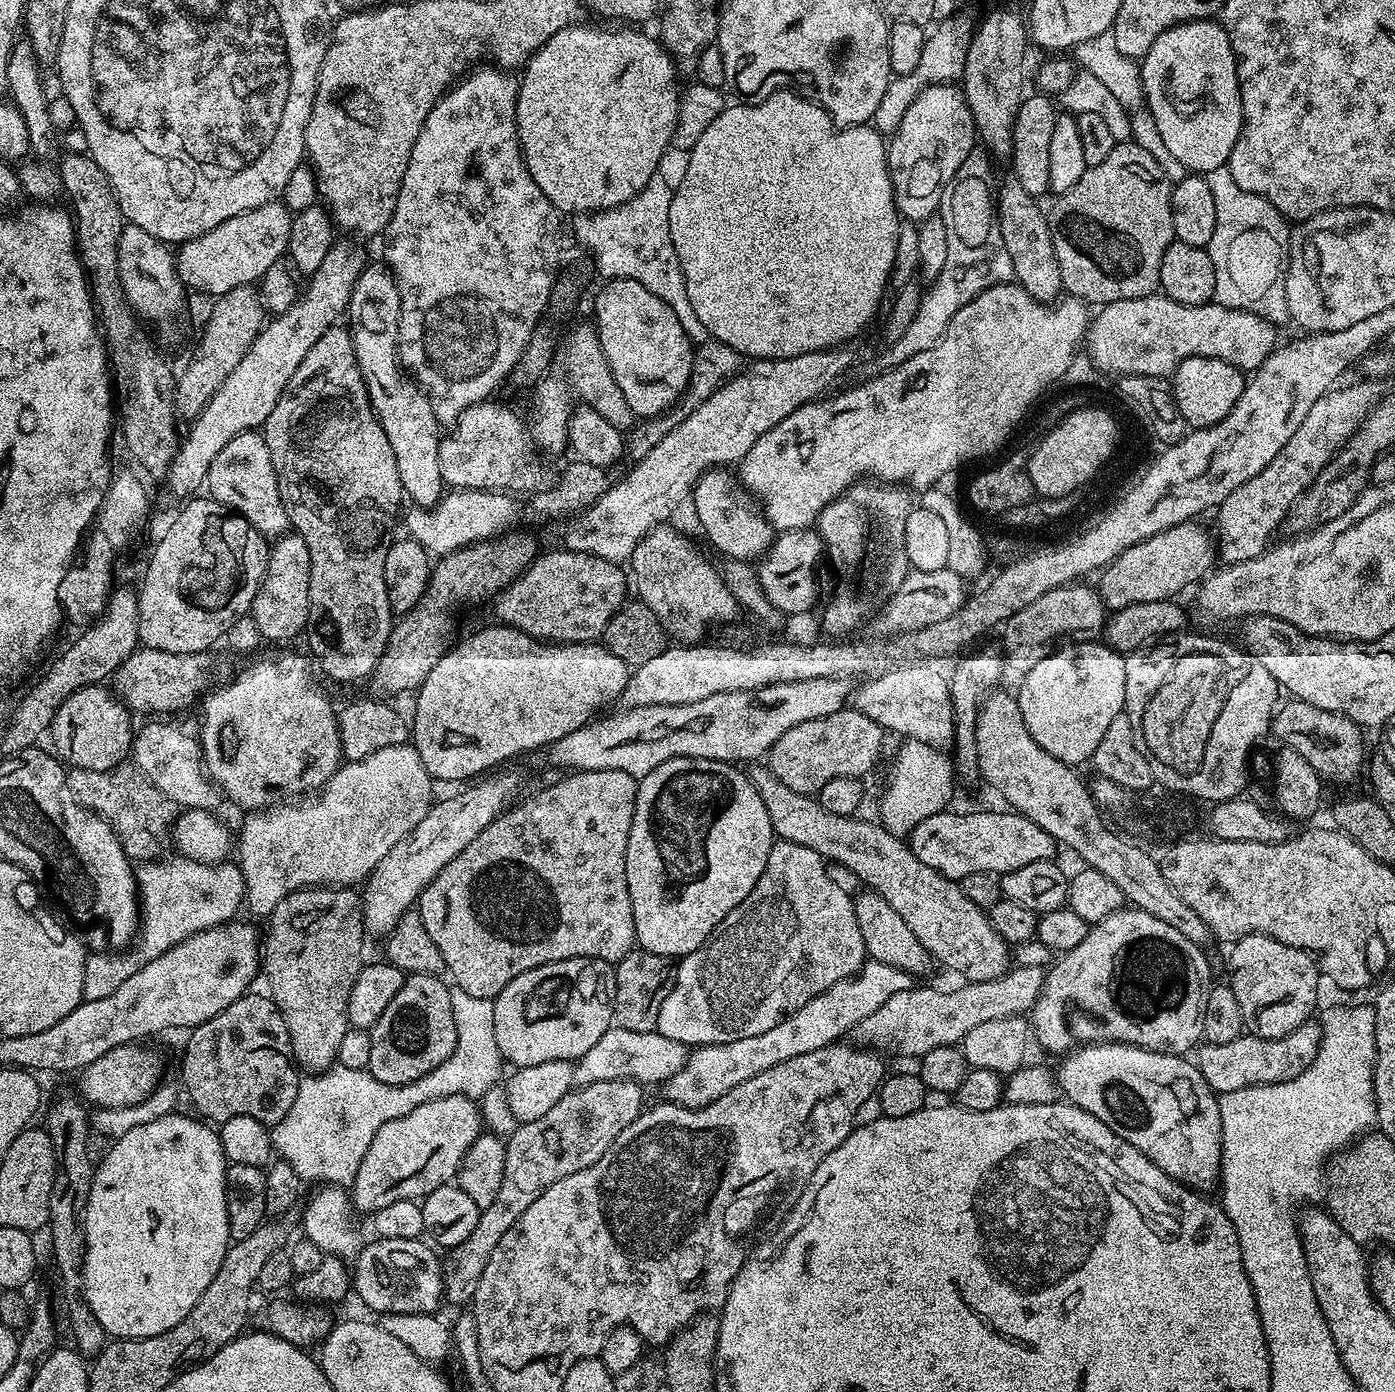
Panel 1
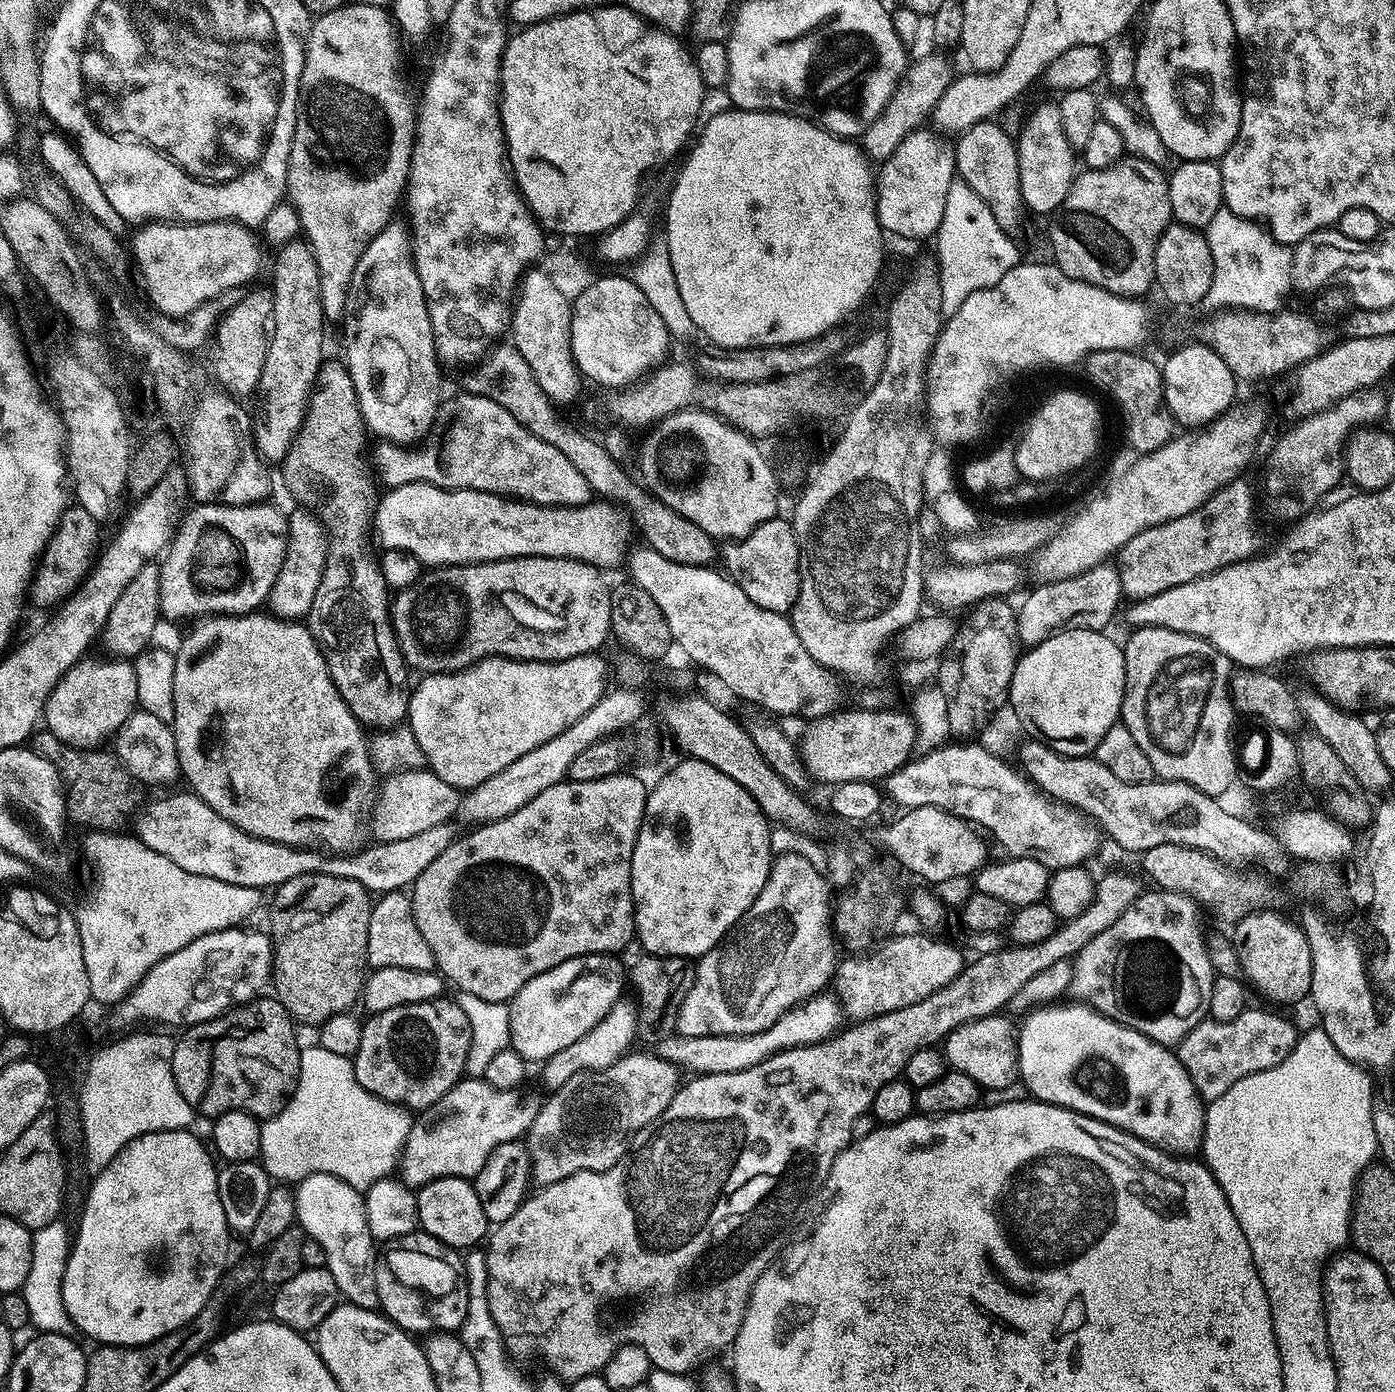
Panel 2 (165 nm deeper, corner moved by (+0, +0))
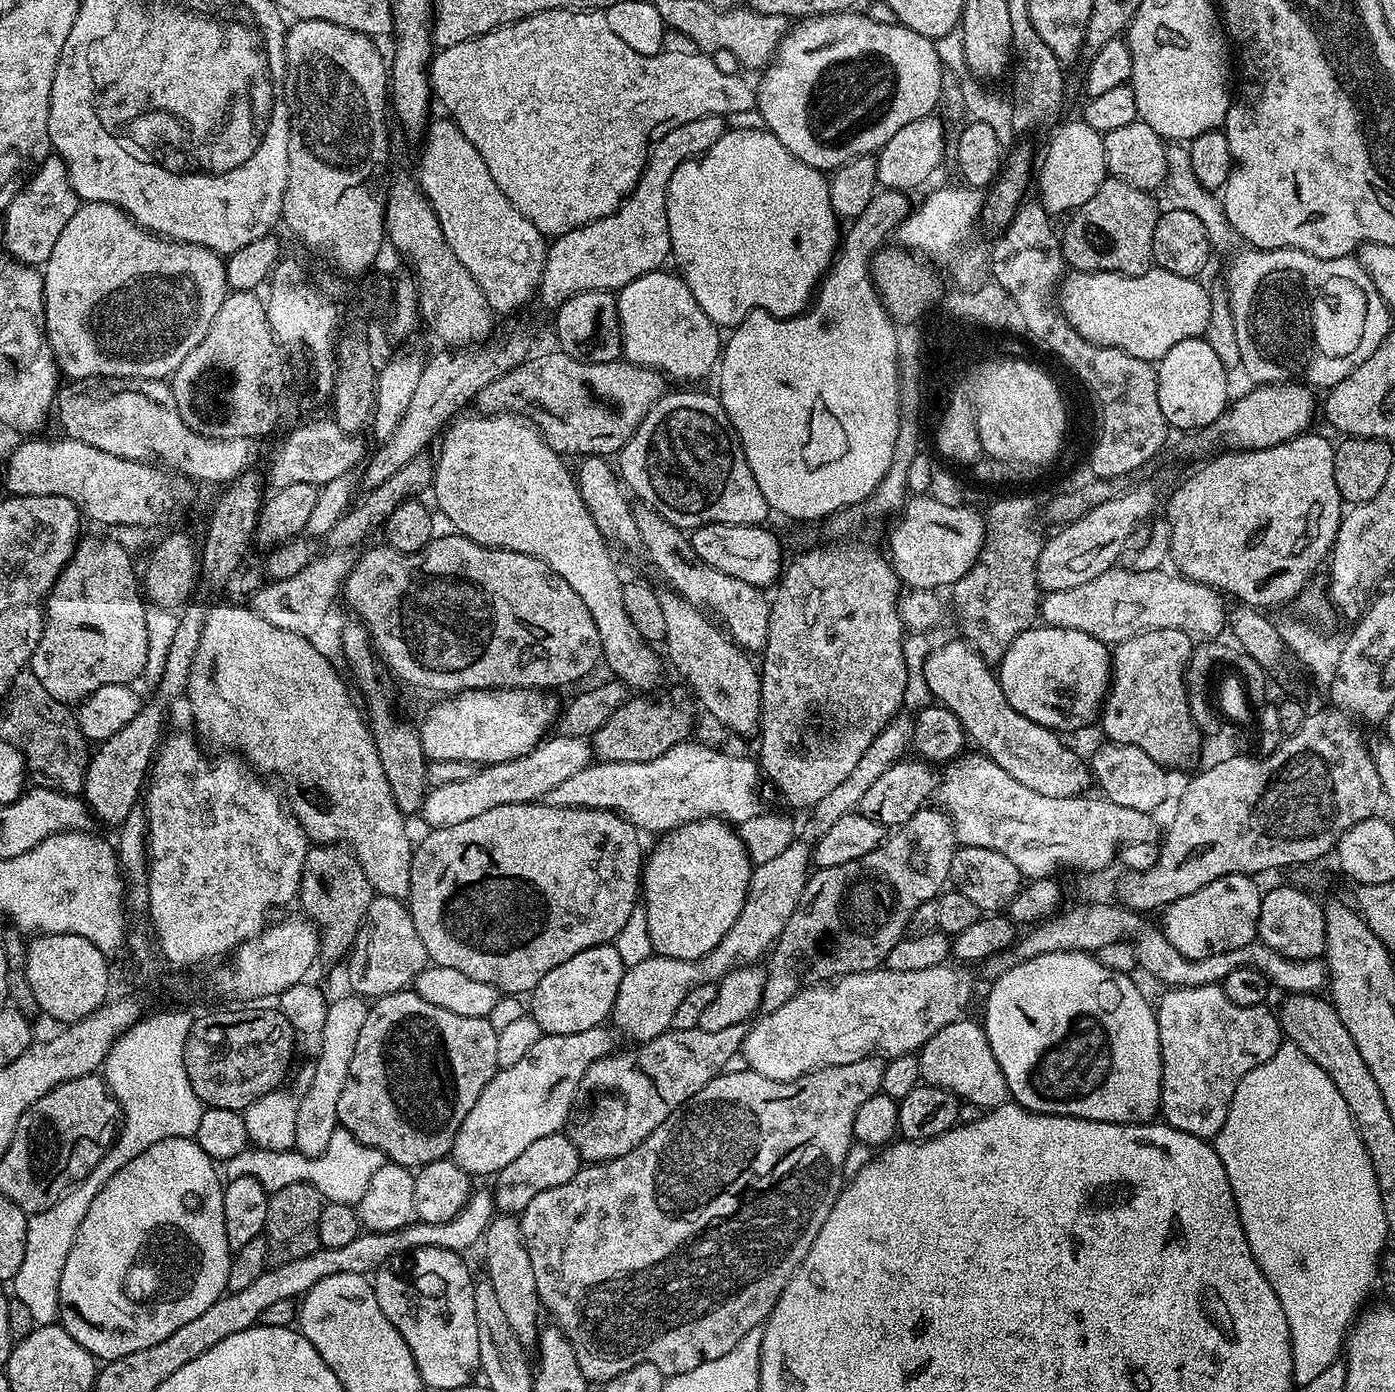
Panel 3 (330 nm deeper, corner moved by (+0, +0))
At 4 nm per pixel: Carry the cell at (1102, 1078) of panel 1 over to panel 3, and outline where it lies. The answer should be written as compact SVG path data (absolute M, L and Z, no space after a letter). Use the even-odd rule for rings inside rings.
M1051 952L1015 964L1013 968L1006 970L1006 974L991 981L992 989L984 1000L982 1023L986 1038L990 1042L990 1050L994 1050L998 1066L1002 1066L1008 1095L1015 1103L1027 1108L1029 1112L1045 1112L1047 1116L1077 1116L1083 1120L1097 1120L1111 1124L1146 1124L1157 1119L1162 1086L1162 1054L1158 1042L1156 1009L1150 1000L1148 1004L1143 990L1131 980L1132 978L1127 972L1115 972L1102 966L1102 962L1098 962L1095 955L1087 952Z

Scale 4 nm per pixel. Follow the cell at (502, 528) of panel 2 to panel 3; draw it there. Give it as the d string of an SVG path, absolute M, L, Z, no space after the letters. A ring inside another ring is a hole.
M330 550L326 556L309 559L308 564L294 578L285 580L274 580L265 583L265 588L260 588L252 596L250 607L252 611L258 613L270 626L278 626L278 630L290 630L290 634L298 634L309 638L315 637L315 632L328 620L328 611L332 608L332 603L338 600L344 587L344 579L350 574L353 564L356 563L358 556L352 550Z

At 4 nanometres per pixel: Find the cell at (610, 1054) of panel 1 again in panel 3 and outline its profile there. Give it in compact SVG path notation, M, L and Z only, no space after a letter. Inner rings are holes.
M939 964L930 970L895 972L881 966L873 972L859 972L826 984L815 984L790 998L790 1002L778 1006L778 1010L763 1013L751 1025L753 1028L745 1031L742 1060L744 1056L748 1063L745 1065L751 1071L761 1072L766 1078L797 1080L815 1068L858 1062L873 1055L877 1051L875 1048L888 1052L889 1057L915 1053L931 1036L938 1034L942 1026L965 1015L964 1007L972 1000L972 976L967 967L956 967L960 968L952 969L948 964Z

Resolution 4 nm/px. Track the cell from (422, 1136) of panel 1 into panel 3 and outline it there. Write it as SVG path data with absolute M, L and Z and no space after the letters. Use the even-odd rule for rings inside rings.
M607 1027L591 1028L582 1030L578 1034L547 1034L541 1035L540 1040L530 1047L528 1056L522 1058L520 1062L514 1062L514 1066L506 1066L497 1070L494 1078L482 1090L478 1096L478 1102L474 1102L470 1114L462 1122L458 1134L452 1143L450 1159L473 1178L479 1176L495 1177L497 1172L501 1172L530 1142L538 1138L546 1138L546 1134L554 1134L561 1131L568 1123L568 1116L572 1113L572 1103L576 1100L576 1091L590 1066L595 1060L600 1060L603 1056L613 1055L612 1048L613 1033L607 1032Z

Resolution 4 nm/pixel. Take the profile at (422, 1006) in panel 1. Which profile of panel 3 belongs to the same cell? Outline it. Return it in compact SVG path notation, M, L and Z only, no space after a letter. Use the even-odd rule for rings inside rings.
M405 990L380 997L369 1007L362 1030L359 1031L358 1044L355 1047L354 1058L350 1063L349 1077L346 1078L346 1084L342 1087L342 1096L338 1101L339 1127L354 1134L354 1138L358 1142L378 1150L391 1163L401 1164L403 1168L419 1170L430 1162L445 1159L452 1151L452 1143L466 1114L470 1114L474 1102L478 1102L478 1096L482 1094L482 1090L486 1090L490 1078L494 1078L494 1074L498 1070L497 1031L498 1029L488 1019L465 1018L462 1014L453 1014L451 1010L442 1010L442 1006L434 1006L430 1002L426 1002L426 998L422 998L415 990Z

